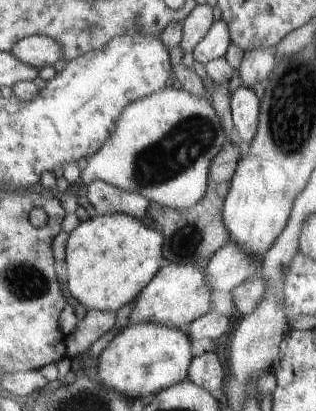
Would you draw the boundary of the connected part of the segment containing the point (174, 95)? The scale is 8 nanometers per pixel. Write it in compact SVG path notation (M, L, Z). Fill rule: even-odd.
M165 87L128 105L116 122L115 133L104 143L103 149L86 160L86 166L79 172L79 179L84 186L98 179L122 191L136 193L148 203L155 203L161 208L183 210L202 199L207 188L208 166L226 141L210 97L196 97L182 88Z

